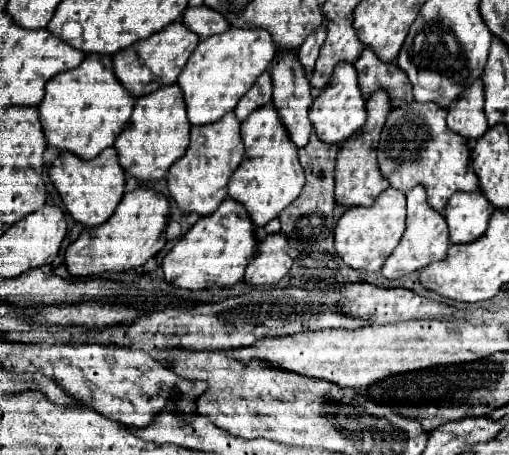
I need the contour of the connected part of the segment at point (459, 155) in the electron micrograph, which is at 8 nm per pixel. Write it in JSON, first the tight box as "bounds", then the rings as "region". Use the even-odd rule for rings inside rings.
{"bounds":[377,103,479,213],"region":[[[411,103],[407,107],[391,109],[391,113],[383,125],[383,131],[381,131],[381,141],[377,145],[379,171],[391,183],[391,187],[401,193],[409,193],[417,185],[425,187],[427,203],[439,213],[445,209],[445,205],[453,193],[479,189],[477,175],[473,175],[473,167],[469,163],[469,147],[465,149],[465,139],[461,139],[461,135],[447,129],[445,115],[447,115],[447,111],[437,107],[437,103]]]}

